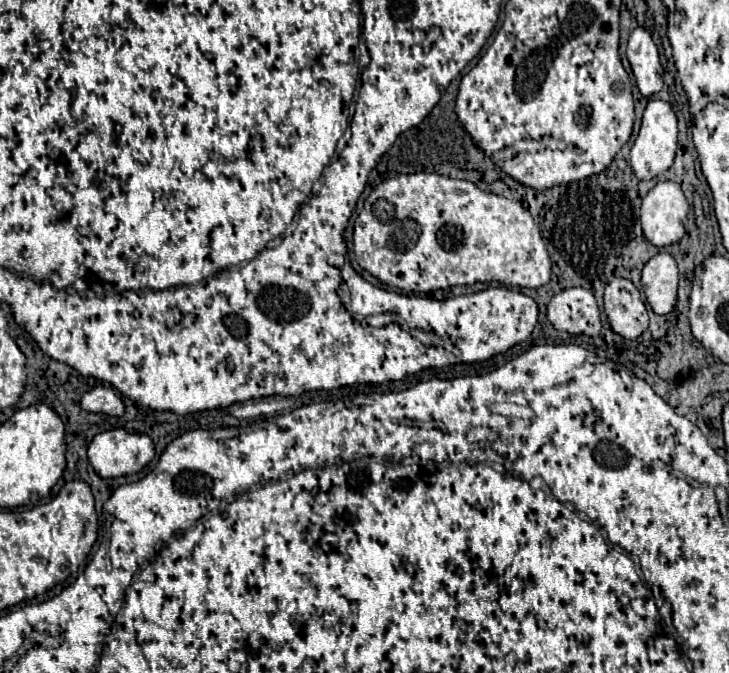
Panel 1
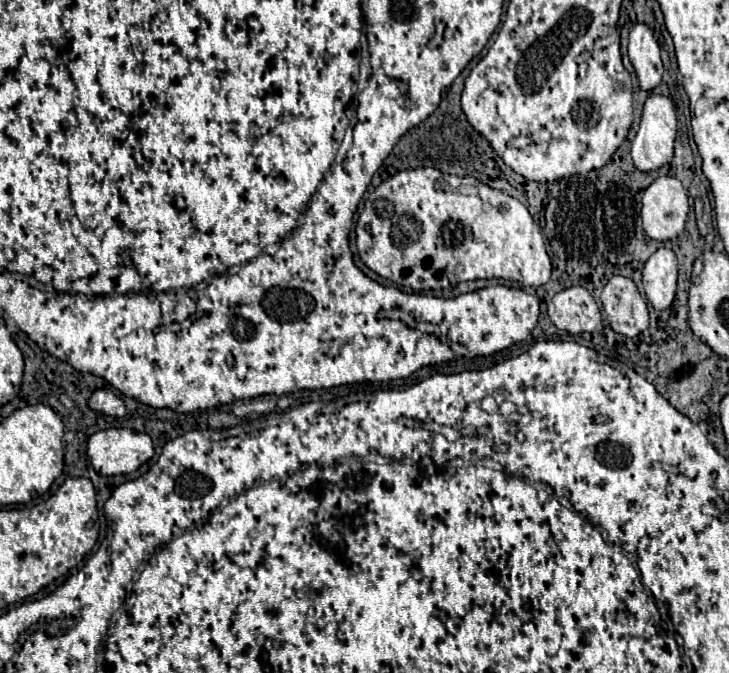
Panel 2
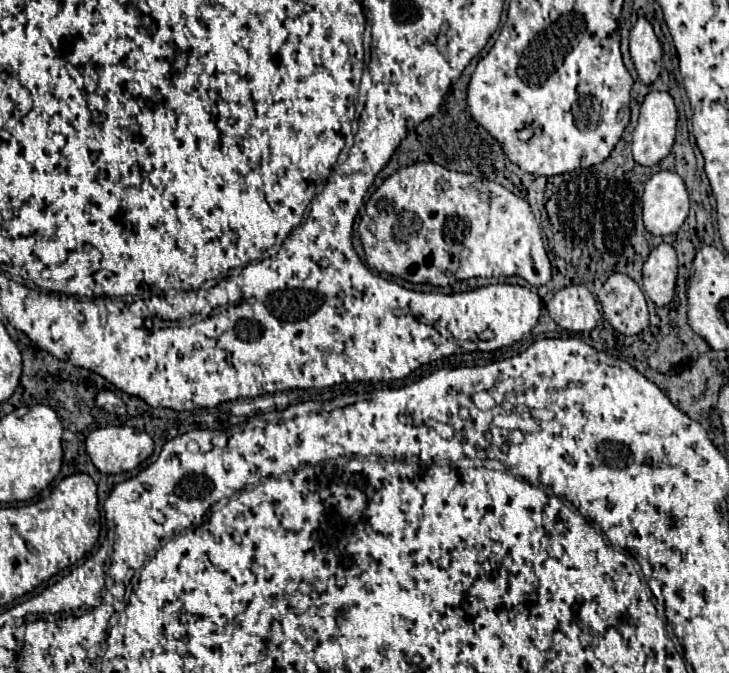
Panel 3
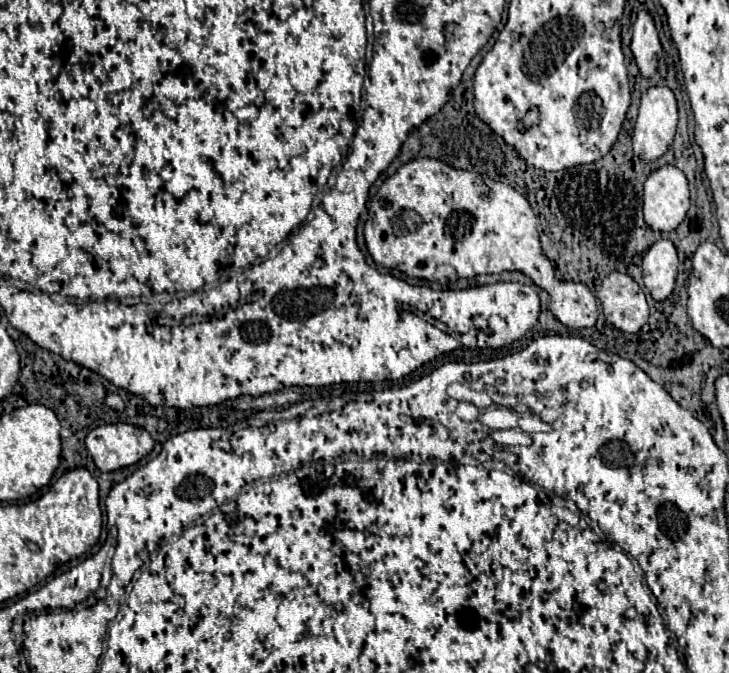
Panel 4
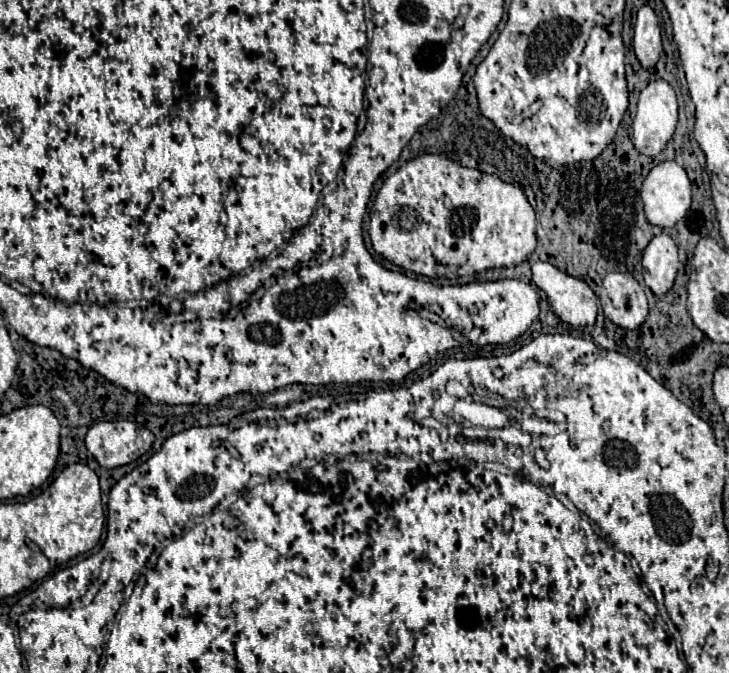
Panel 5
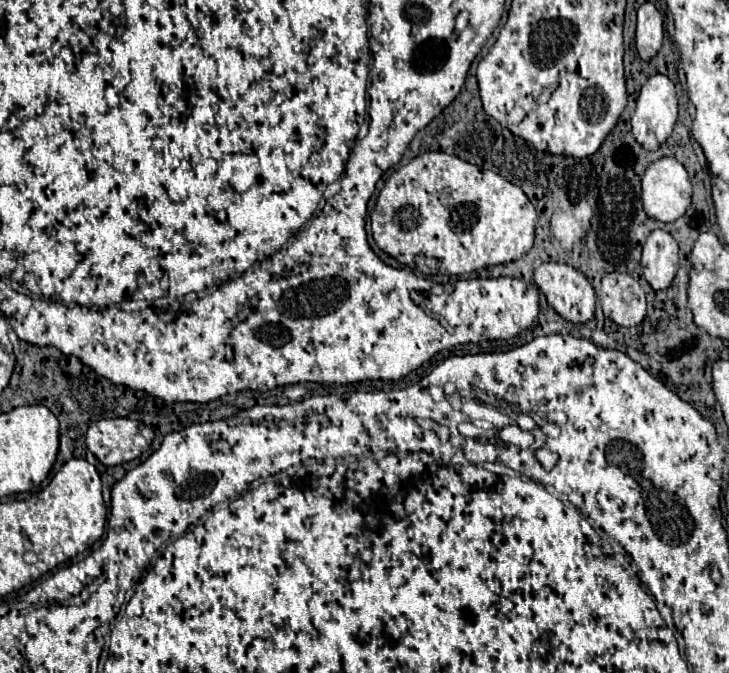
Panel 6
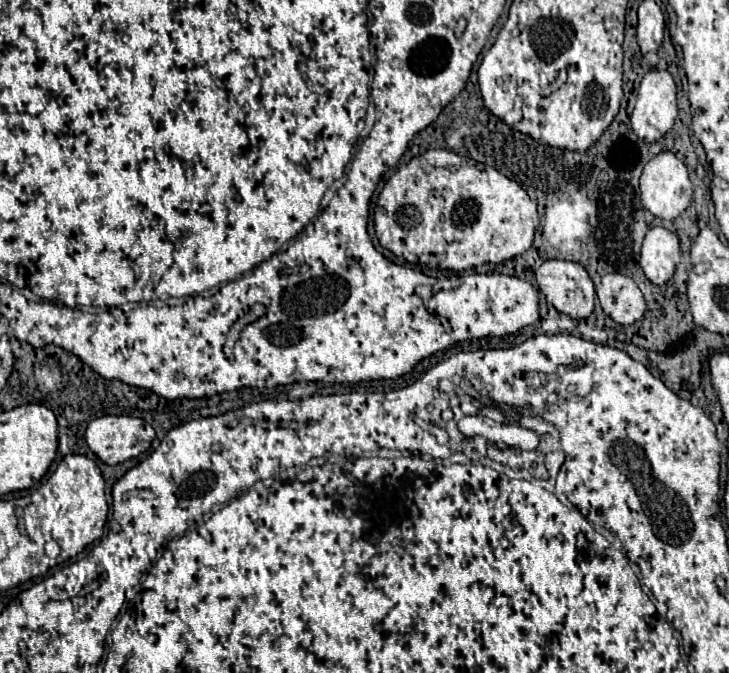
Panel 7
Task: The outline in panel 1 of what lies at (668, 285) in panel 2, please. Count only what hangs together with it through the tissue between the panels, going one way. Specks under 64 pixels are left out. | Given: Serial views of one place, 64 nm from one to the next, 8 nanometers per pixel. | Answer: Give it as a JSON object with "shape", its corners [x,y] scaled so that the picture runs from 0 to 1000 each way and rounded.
{"shape":[[[903,374],[881,398],[881,428],[900,467],[916,467],[927,452],[930,398],[916,374]]]}

